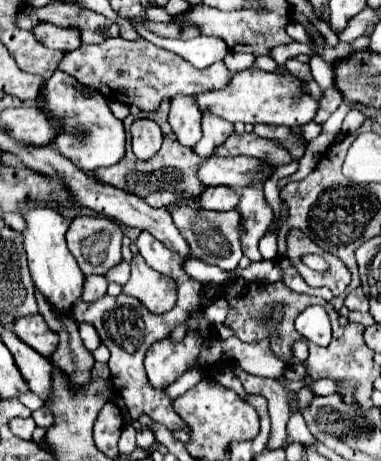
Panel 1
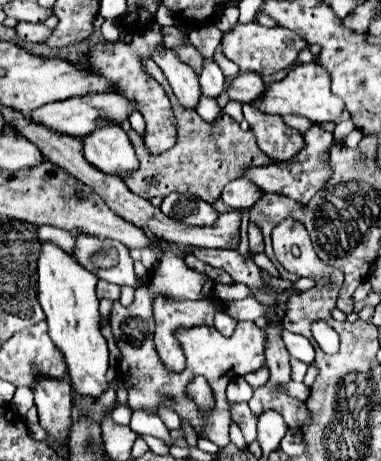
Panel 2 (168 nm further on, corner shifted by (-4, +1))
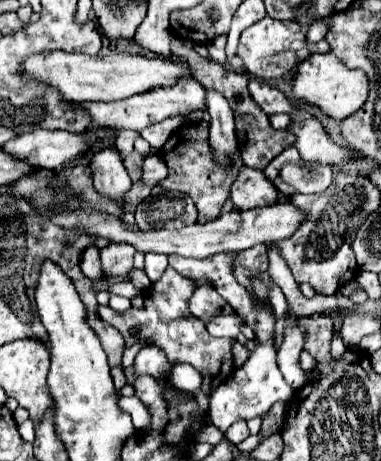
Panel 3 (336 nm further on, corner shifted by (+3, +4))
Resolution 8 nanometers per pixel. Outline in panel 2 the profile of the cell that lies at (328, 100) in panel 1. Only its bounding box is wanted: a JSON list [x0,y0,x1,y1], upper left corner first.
[246,127,334,203]

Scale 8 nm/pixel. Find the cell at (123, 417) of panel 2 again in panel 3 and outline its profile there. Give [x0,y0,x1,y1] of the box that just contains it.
[119,396,151,431]

